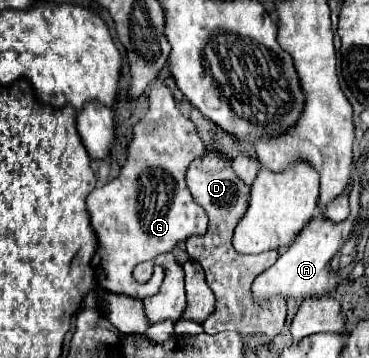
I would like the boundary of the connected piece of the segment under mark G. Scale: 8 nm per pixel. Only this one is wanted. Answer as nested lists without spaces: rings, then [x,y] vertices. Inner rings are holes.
[[[161,72],[155,78],[155,82],[151,84],[149,112],[133,128],[133,140],[129,142],[127,162],[123,164],[121,174],[115,180],[111,180],[109,184],[95,188],[87,196],[87,210],[91,214],[91,224],[99,238],[99,248],[91,261],[95,271],[95,280],[103,290],[109,290],[115,294],[125,294],[131,298],[153,296],[159,290],[161,280],[163,280],[161,268],[155,266],[153,276],[147,284],[133,282],[131,272],[137,264],[141,264],[145,260],[153,260],[159,254],[171,252],[177,246],[177,242],[187,240],[195,234],[207,232],[207,224],[209,224],[205,210],[199,204],[195,204],[195,200],[191,198],[191,194],[185,186],[185,170],[189,168],[189,164],[193,160],[205,156],[205,144],[201,142],[201,138],[195,132],[195,124],[179,112],[175,98],[173,98],[169,86],[165,84],[165,80],[167,80],[167,72]]]

